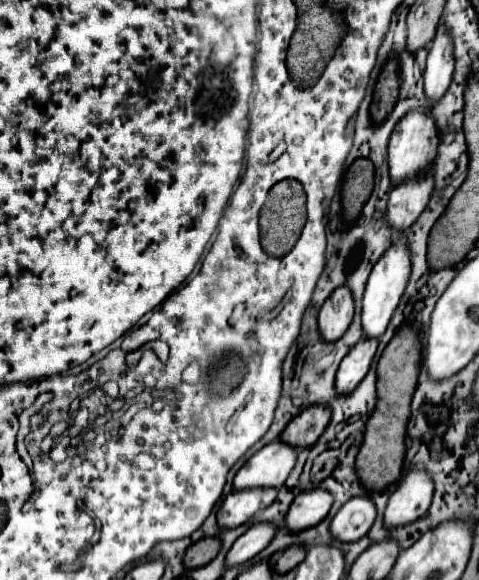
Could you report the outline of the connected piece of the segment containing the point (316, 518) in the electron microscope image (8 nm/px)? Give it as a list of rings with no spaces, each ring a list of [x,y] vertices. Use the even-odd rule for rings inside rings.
[[[325,490],[301,492],[289,506],[289,512],[285,514],[285,520],[283,520],[285,530],[295,534],[295,532],[317,526],[319,522],[323,522],[327,518],[331,502],[333,502],[333,498]]]

